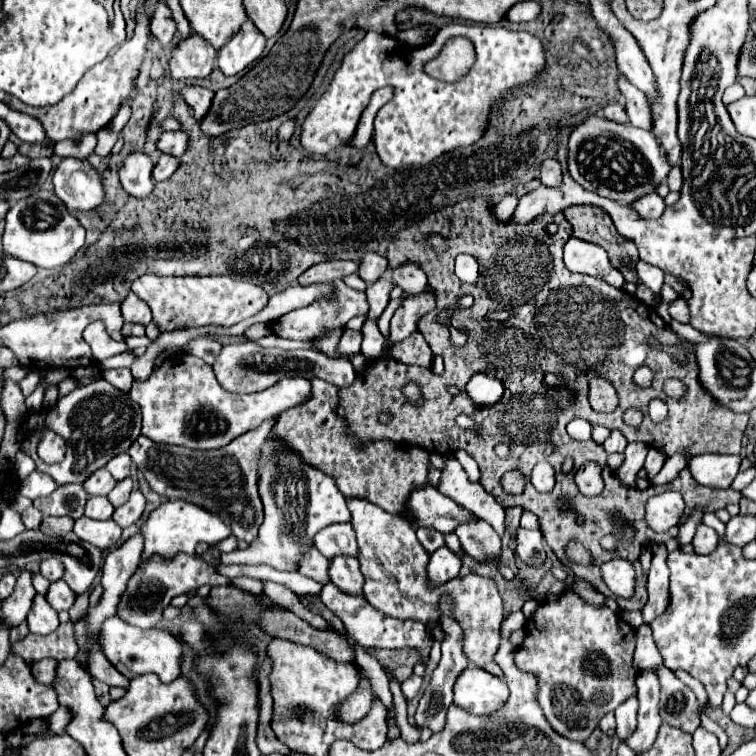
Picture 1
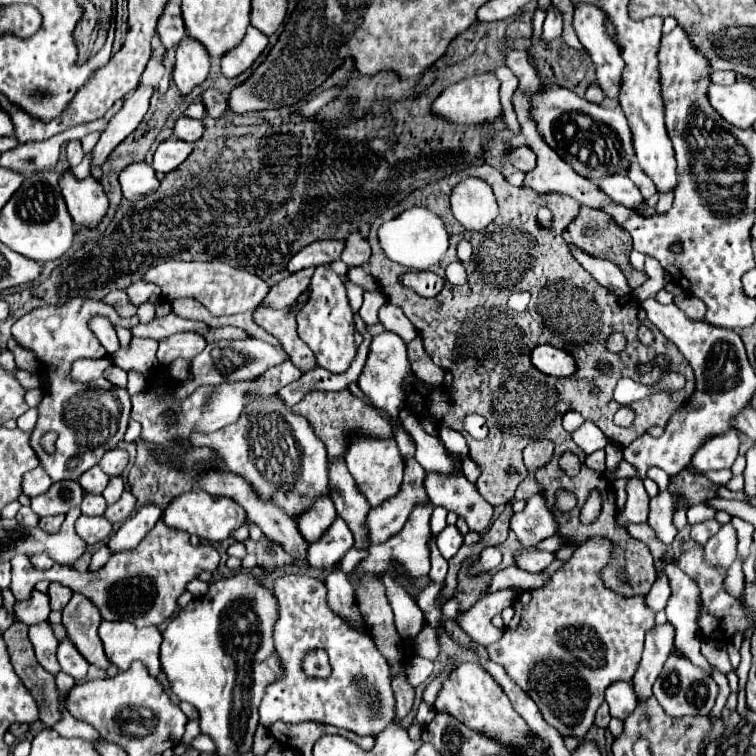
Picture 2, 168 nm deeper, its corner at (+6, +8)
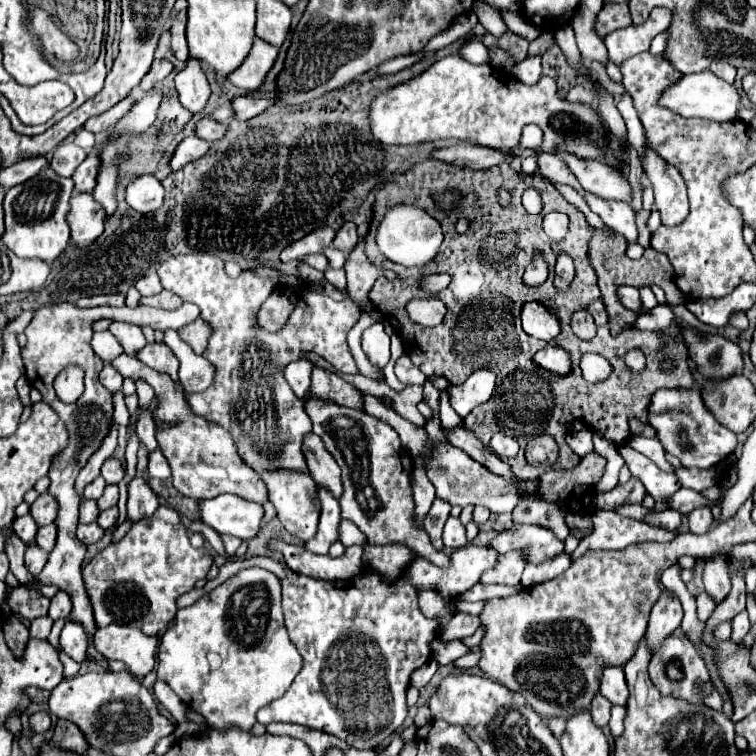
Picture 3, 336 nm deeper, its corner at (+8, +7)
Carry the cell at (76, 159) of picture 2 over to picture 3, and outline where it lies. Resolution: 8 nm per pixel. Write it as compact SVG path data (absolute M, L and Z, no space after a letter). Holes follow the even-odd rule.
M73 142L59 144L53 154L51 168L57 170L59 176L71 176L75 172L75 168L85 160L85 156L87 156L87 152Z

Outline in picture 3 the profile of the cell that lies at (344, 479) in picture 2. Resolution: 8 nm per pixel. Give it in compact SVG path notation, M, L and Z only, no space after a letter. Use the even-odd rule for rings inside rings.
M315 434L307 436L307 442L303 442L303 450L307 454L307 466L311 472L311 478L315 478L315 484L329 490L335 500L343 496L343 482L341 482L341 470L323 446L323 440Z

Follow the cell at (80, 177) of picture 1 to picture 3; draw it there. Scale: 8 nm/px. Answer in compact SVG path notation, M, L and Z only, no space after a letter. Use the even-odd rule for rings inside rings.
M77 192L69 200L69 214L67 224L71 228L71 242L73 246L85 248L91 246L103 234L105 210L95 202L93 194Z

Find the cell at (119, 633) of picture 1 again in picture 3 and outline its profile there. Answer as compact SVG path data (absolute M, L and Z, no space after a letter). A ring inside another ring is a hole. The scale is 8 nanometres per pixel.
M109 624L93 634L95 648L107 660L121 660L137 678L147 676L155 666L157 636L147 636L139 628Z

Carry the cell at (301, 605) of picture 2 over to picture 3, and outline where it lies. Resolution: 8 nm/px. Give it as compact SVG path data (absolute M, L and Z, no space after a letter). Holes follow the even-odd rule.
M467 544L451 554L449 568L437 568L431 562L419 558L399 576L397 582L387 584L377 572L363 570L359 576L345 582L325 582L287 568L285 578L281 578L283 590L283 612L285 628L289 640L295 644L303 656L303 668L293 680L291 688L271 704L257 712L261 724L269 722L293 722L315 730L323 730L343 738L355 748L377 748L387 742L387 738L403 724L407 716L405 692L409 686L409 676L415 668L423 666L431 658L431 642L437 634L437 622L425 618L417 606L417 592L423 588L433 588L443 594L447 602L455 600L459 594L469 590L481 580L481 574L495 566L499 552L493 548L481 548Z

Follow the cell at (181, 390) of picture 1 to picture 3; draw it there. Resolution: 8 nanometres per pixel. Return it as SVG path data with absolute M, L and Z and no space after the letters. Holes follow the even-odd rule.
M297 360L283 368L283 378L297 398L303 398L307 394L311 384L311 370L313 366L307 360Z

